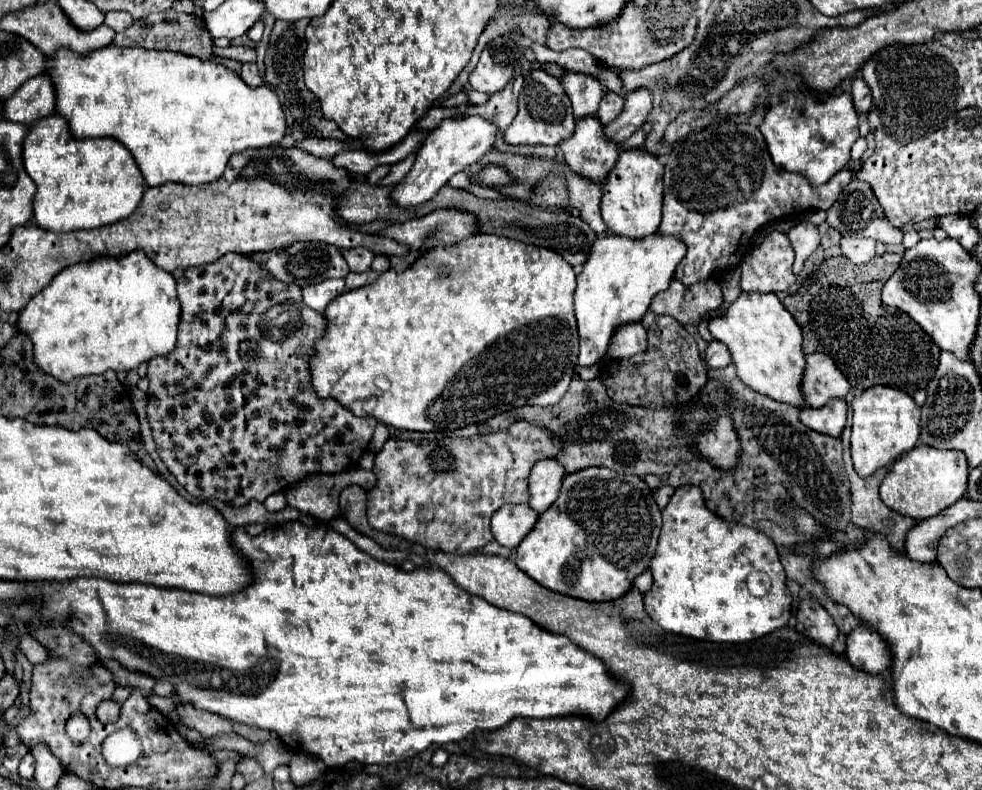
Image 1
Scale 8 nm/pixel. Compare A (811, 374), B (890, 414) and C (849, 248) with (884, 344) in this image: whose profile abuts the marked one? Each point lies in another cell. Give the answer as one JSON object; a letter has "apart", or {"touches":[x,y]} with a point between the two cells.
{"A":{"touches":[835,365]},"B":{"touches":[884,385]},"C":{"touches":[856,263]}}

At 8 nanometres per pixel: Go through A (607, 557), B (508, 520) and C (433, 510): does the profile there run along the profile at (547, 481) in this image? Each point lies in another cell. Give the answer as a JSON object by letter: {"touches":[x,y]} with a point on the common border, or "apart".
{"A":{"touches":[557,494]},"B":{"touches":[533,509]},"C":{"touches":[529,474]}}

